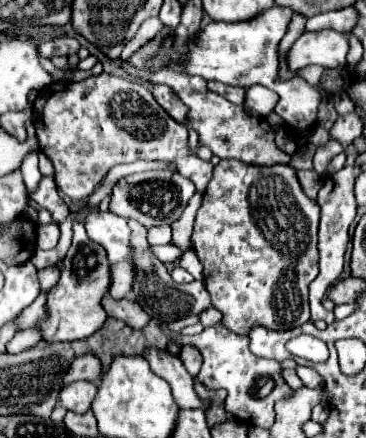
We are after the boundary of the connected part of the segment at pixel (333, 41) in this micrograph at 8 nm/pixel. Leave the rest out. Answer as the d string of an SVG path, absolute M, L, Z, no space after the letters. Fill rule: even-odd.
M334 29L306 31L288 53L288 67L292 71L306 65L322 65L326 69L336 69L346 65L348 53L348 33Z

